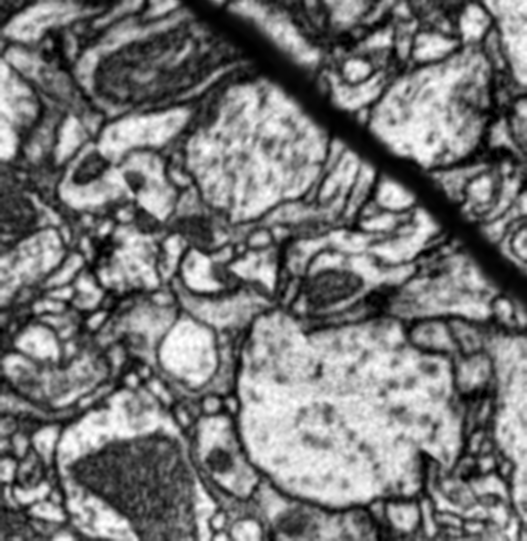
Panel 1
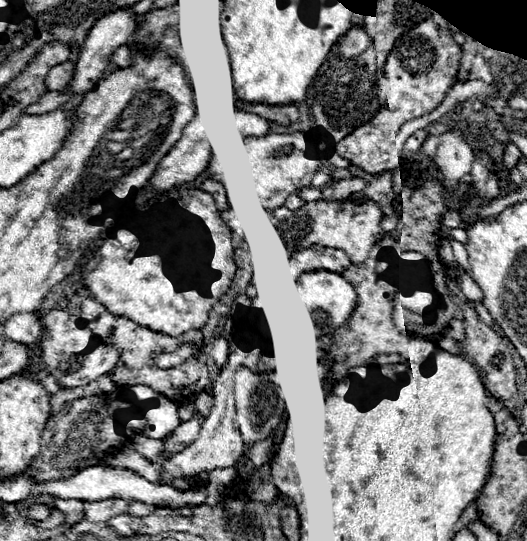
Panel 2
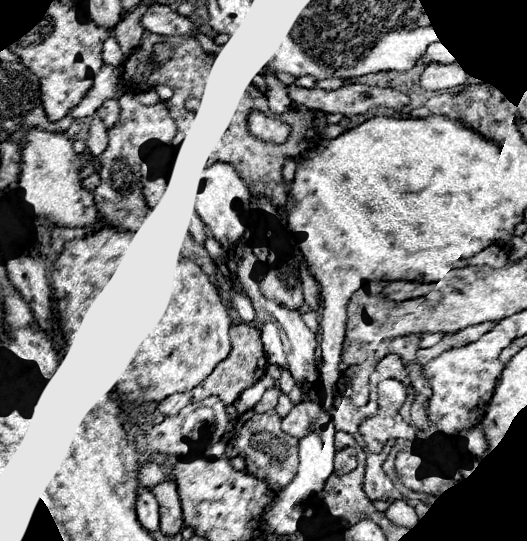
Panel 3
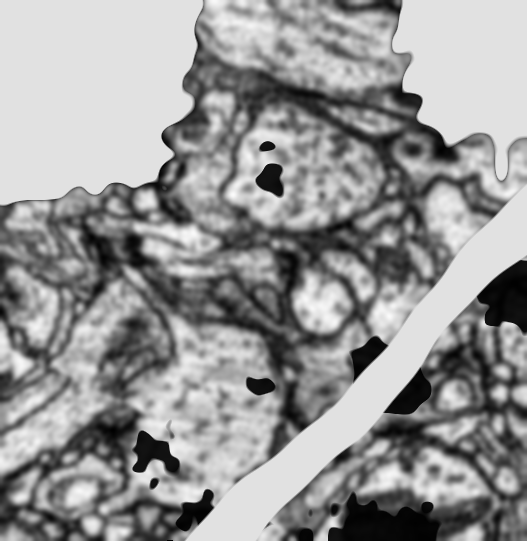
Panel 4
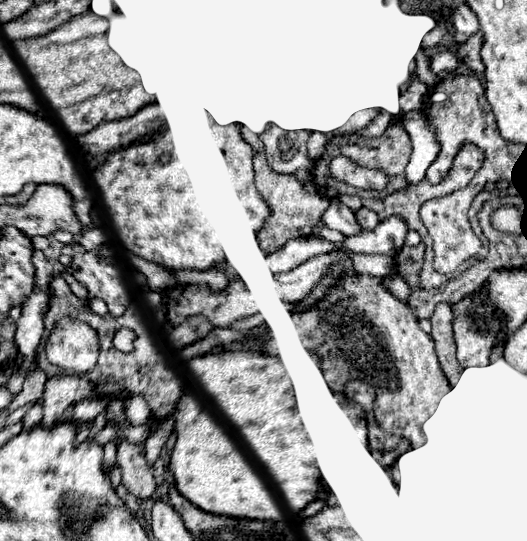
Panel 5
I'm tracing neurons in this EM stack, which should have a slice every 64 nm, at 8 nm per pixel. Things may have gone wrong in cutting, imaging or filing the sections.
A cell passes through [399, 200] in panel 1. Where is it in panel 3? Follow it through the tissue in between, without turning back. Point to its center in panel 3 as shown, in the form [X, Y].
[248, 398]

